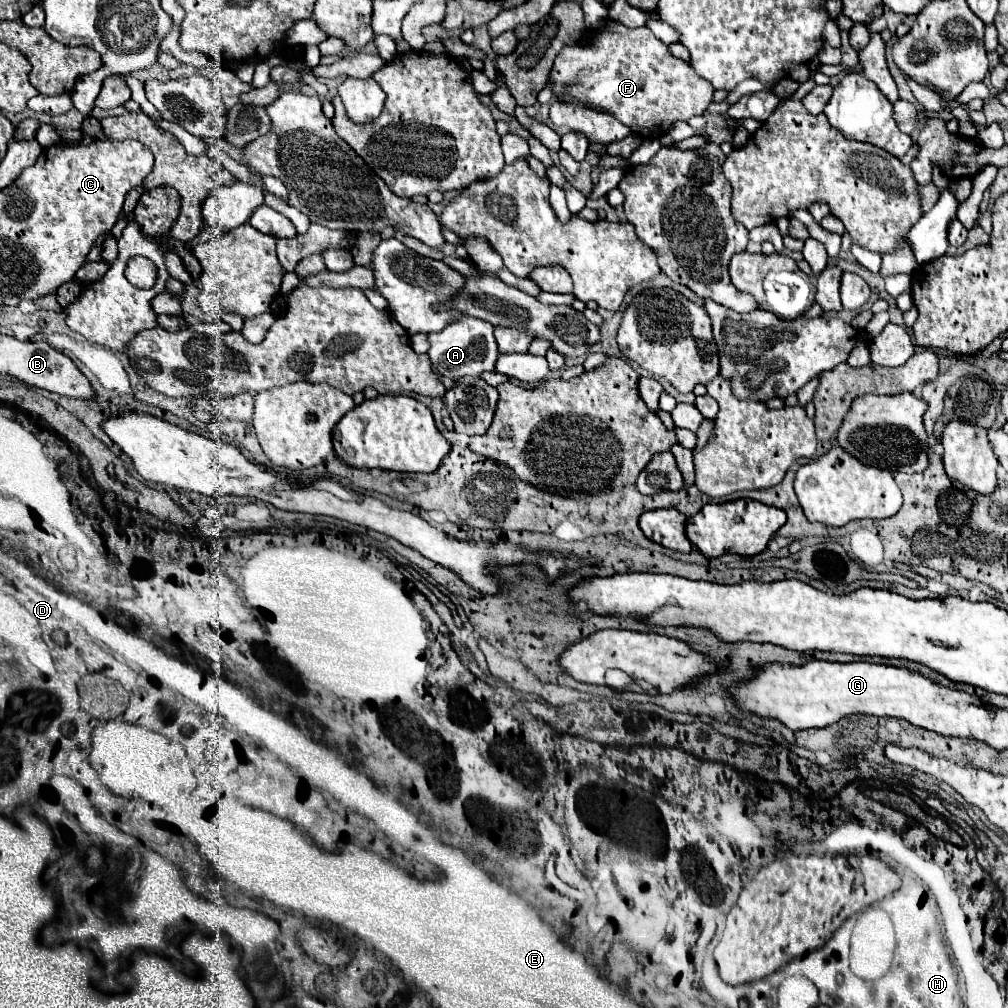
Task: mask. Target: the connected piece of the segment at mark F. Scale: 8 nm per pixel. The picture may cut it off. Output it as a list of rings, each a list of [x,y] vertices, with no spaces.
[[[611,19],[606,23],[605,28],[592,33],[590,38],[594,40],[590,44],[581,41],[566,45],[557,55],[550,73],[554,95],[570,91],[576,99],[592,107],[602,107],[644,139],[654,139],[654,135],[660,139],[672,123],[688,121],[706,111],[714,95],[710,83],[688,63],[672,57],[668,45],[648,27],[628,29]]]

